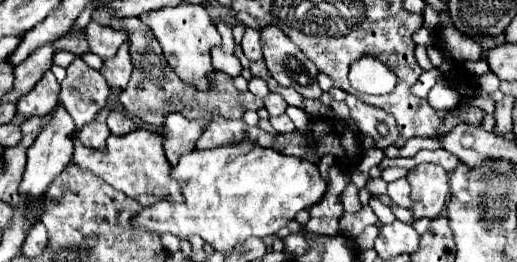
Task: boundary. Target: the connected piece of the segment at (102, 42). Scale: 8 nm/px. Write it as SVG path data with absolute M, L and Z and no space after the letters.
M90 21L84 31L86 31L86 41L88 41L88 51L98 55L100 59L110 59L116 53L116 49L128 39L124 31L104 27L94 21Z

